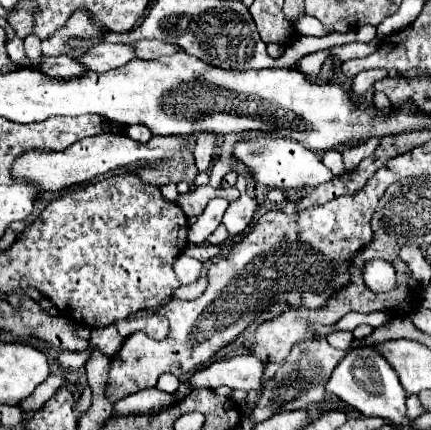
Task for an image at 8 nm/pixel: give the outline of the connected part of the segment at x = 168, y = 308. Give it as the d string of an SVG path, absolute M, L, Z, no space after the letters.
M370 181L360 193L352 197L346 195L324 205L312 205L294 215L286 215L284 211L268 211L266 215L262 215L256 227L230 251L230 255L210 265L208 287L198 299L192 301L170 299L160 307L160 313L166 315L170 321L170 331L166 339L154 341L148 339L142 331L126 337L122 349L112 357L110 389L106 389L110 401L118 401L144 387L156 387L156 381L162 373L178 375L202 367L220 349L224 349L238 335L242 335L244 329L248 329L248 325L252 325L254 319L274 303L288 303L294 309L300 307L320 309L320 305L326 305L326 301L334 297L334 293L338 293L352 281L352 275L348 271L352 257L360 249L364 249L364 245L372 243L374 233L370 227L370 219L382 195L384 195L382 183Z

